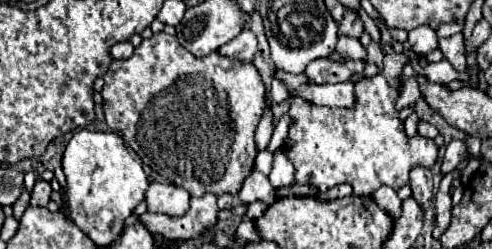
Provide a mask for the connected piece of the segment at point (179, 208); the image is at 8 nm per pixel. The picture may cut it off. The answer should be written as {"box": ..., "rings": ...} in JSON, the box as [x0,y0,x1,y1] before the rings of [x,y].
{"box":[145,183,191,217],"rings":[[[151,183],[145,201],[147,209],[153,213],[165,213],[169,217],[181,217],[189,209],[191,195],[173,183]]]}

